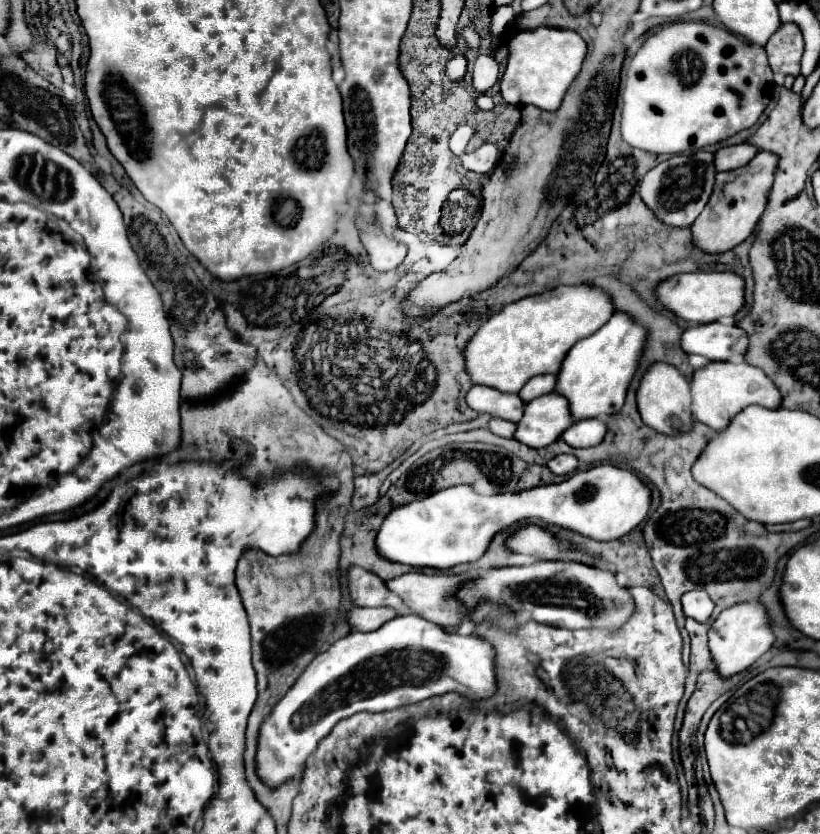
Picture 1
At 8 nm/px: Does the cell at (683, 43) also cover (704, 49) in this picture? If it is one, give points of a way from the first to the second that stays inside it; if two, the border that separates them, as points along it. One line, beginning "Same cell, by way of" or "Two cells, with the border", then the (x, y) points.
Same cell, by way of (693, 44)

